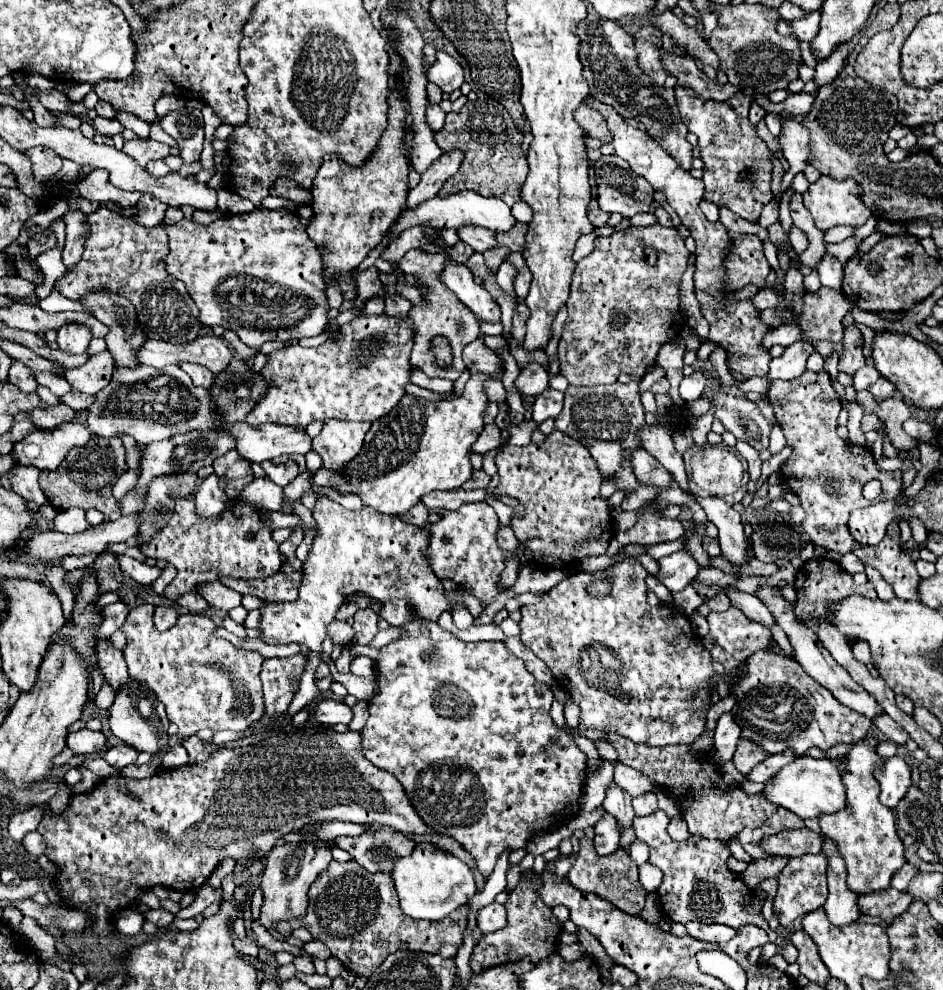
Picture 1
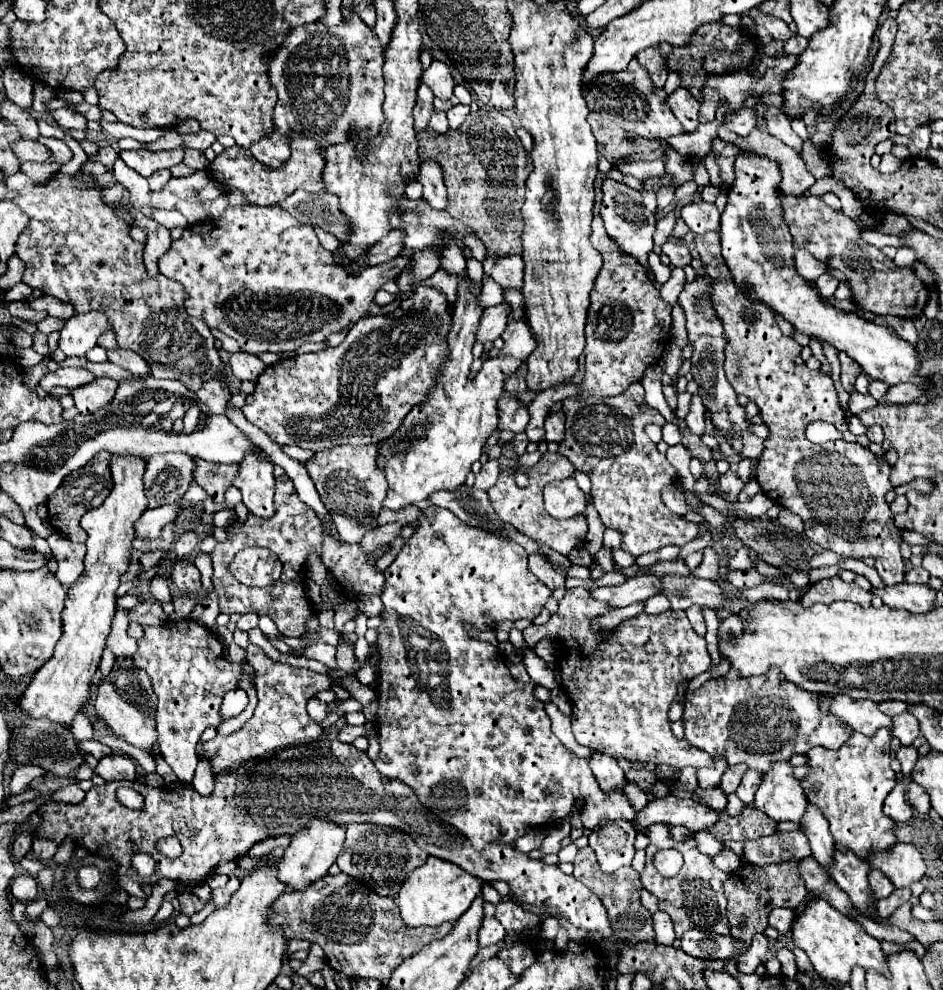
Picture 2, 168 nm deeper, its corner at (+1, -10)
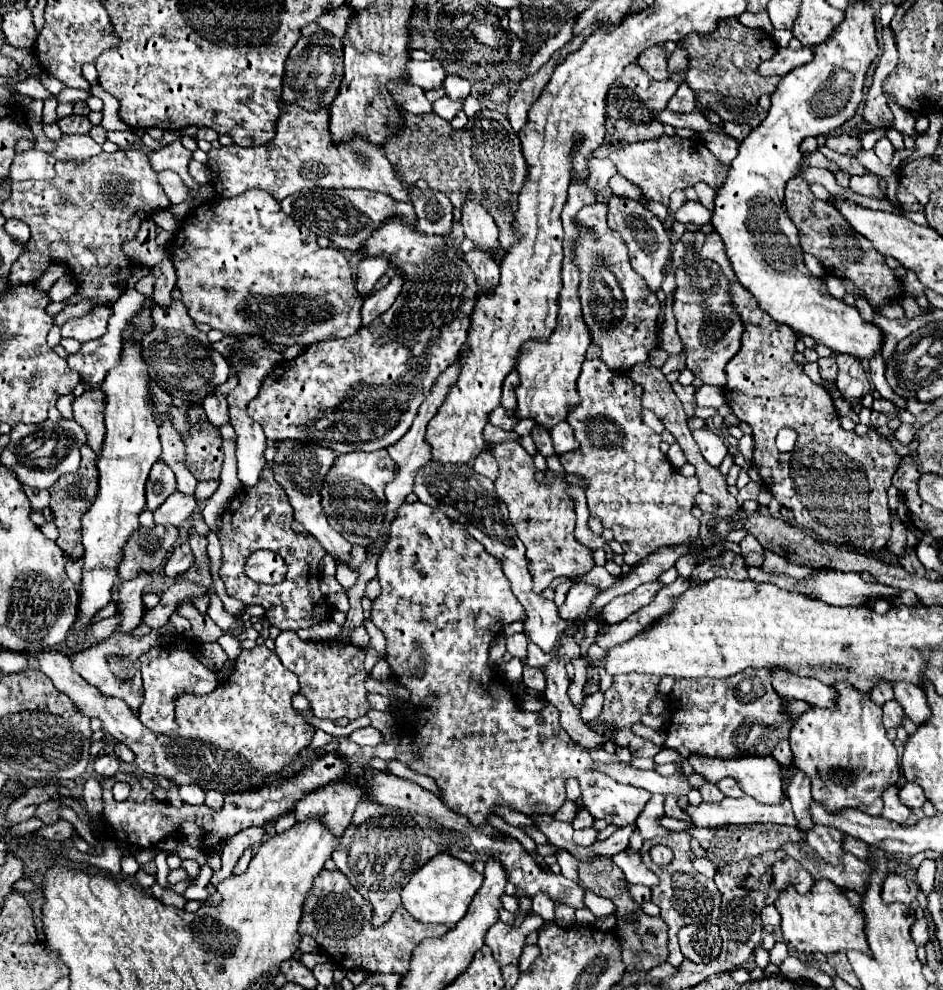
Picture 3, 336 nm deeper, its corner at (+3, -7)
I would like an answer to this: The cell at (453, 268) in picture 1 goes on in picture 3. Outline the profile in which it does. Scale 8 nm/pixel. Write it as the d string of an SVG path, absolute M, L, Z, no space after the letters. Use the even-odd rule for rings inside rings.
M315 187L313 191L301 191L297 195L289 195L289 199L281 201L281 209L293 217L297 223L309 227L315 235L327 237L335 247L357 253L361 249L361 241L365 241L375 229L383 225L383 221L395 213L405 215L407 223L415 225L415 209L413 203L399 203L389 195L375 193L375 191L361 191L361 189L321 189Z

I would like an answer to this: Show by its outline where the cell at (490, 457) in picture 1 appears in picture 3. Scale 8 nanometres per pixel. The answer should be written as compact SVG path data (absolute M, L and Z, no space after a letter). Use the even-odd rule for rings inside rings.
M490 423L487 424L483 431L485 441L491 441L494 443L502 442L506 440L514 440L517 441L521 436L513 431L505 431L499 429L491 425Z

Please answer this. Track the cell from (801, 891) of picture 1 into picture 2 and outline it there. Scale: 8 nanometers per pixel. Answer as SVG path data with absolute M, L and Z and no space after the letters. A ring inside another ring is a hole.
M775 908L771 914L769 914L769 926L773 926L781 936L789 934L791 932L791 926L795 924L795 914L799 914L797 908Z

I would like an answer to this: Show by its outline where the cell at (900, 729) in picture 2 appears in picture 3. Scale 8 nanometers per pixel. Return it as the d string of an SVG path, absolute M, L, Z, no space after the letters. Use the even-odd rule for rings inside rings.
M895 699L887 701L883 705L883 725L885 725L885 729L901 725L901 715L903 715L903 707Z

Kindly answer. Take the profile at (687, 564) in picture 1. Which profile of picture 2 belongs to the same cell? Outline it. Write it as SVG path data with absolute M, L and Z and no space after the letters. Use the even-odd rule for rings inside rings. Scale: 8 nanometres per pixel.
M651 572L639 574L635 578L625 580L625 584L621 584L621 586L593 588L591 594L597 600L609 602L613 608L623 608L633 602L641 602L641 600L647 600L647 598L659 594L659 576L655 576Z

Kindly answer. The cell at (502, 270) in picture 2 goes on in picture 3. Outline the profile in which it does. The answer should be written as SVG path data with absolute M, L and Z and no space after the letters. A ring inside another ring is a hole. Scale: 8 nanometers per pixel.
M465 189L465 203L461 209L461 225L465 229L465 237L469 237L477 247L485 247L495 253L495 259L501 261L505 249L499 247L499 229L495 219L485 211L481 203L473 197L471 189Z

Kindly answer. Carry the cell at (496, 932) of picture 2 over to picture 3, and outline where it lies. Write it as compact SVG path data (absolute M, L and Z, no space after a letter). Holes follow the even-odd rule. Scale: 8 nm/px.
M529 915L521 925L505 925L505 923L495 923L487 935L485 943L493 949L493 957L501 967L507 965L517 965L521 957L521 949L525 945L525 937L531 931L537 931L537 927L543 923L539 915Z

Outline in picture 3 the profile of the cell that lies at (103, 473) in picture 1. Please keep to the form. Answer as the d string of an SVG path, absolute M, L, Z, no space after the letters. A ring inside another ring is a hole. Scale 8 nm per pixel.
M83 447L81 449L81 467L75 473L63 475L53 487L49 487L51 499L49 499L49 509L53 511L53 519L55 525L59 529L59 539L57 545L63 549L63 553L71 559L81 559L83 555L83 545L81 545L81 515L85 515L85 511L89 511L89 507L93 505L93 499L97 495L97 487L99 487L99 471L95 465L97 455L91 451L91 447Z

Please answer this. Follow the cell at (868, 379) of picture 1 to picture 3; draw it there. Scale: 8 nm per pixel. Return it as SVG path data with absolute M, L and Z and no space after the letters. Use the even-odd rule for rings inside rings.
M875 353L871 359L869 359L869 363L871 363L871 369L869 369L869 379L871 379L871 383L875 385L875 389L885 397L886 400L893 401L897 407L902 410L906 410L906 400L896 393L891 391L891 387L887 385L887 381L885 381L885 361L883 361L883 355L881 353Z

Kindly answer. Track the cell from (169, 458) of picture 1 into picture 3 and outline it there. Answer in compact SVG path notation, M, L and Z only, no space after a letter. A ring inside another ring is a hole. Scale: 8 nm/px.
M157 461L147 479L147 509L155 511L175 491L175 473L163 461Z

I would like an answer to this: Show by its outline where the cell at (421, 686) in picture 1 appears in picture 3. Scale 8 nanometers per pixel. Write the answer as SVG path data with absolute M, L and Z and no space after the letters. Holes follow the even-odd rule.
M403 503L399 509L397 509L397 515L393 519L393 523L389 525L389 535L387 535L387 541L383 543L383 547L379 549L379 557L377 557L377 577L379 577L379 583L381 583L381 593L379 597L373 601L373 607L371 607L371 621L381 629L381 633L385 635L387 639L387 653L385 653L385 661L389 663L389 667L393 669L393 673L397 675L397 681L401 685L405 685L409 691L411 691L411 703L417 707L421 705L421 699L431 695L431 693L437 693L437 701L433 703L433 707L429 709L415 709L413 715L407 715L405 717L405 725L417 735L417 745L421 747L419 751L419 761L411 765L413 771L421 773L421 775L427 775L427 777L433 777L437 781L437 785L441 787L441 793L443 793L443 801L447 807L451 807L453 811L465 815L473 825L481 825L487 821L487 815L491 813L493 805L509 805L525 815L531 815L531 813L551 813L557 811L563 801L565 801L565 781L569 777L577 777L579 783L581 783L581 791L583 791L583 799L585 803L593 803L597 807L591 807L593 809L593 815L597 817L601 811L603 811L603 819L607 819L609 823L615 823L615 825L625 825L625 823L635 823L635 819L639 817L639 813L643 811L645 803L651 799L651 793L645 791L645 789L637 789L633 785L623 785L623 783L617 783L615 779L603 775L603 773L597 773L597 771L591 771L591 757L589 753L583 749L583 747L577 747L577 743L573 743L573 739L569 737L569 733L561 727L559 723L559 715L557 715L557 707L543 707L541 711L537 713L525 713L519 709L515 697L511 691L507 691L503 679L497 675L495 669L489 667L489 661L487 661L487 653L489 653L489 645L493 641L493 637L501 631L501 627L506 624L513 623L515 621L525 621L526 613L525 609L521 609L521 603L517 601L517 597L513 595L511 587L509 587L509 581L507 577L503 575L503 569L501 569L501 563L499 559L495 559L493 555L489 555L485 551L485 547L481 547L481 543L477 539L473 539L469 535L469 531L465 531L465 527L461 527L461 523L455 523L451 521L441 509L435 509L435 507L429 507L425 503Z

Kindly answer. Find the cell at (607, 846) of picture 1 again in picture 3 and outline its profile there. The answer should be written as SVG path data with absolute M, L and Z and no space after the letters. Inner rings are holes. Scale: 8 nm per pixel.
M621 851L621 853L613 855L611 859L623 871L623 875L629 883L641 883L641 885L647 885L647 887L655 887L659 883L659 877L645 867L639 853Z

